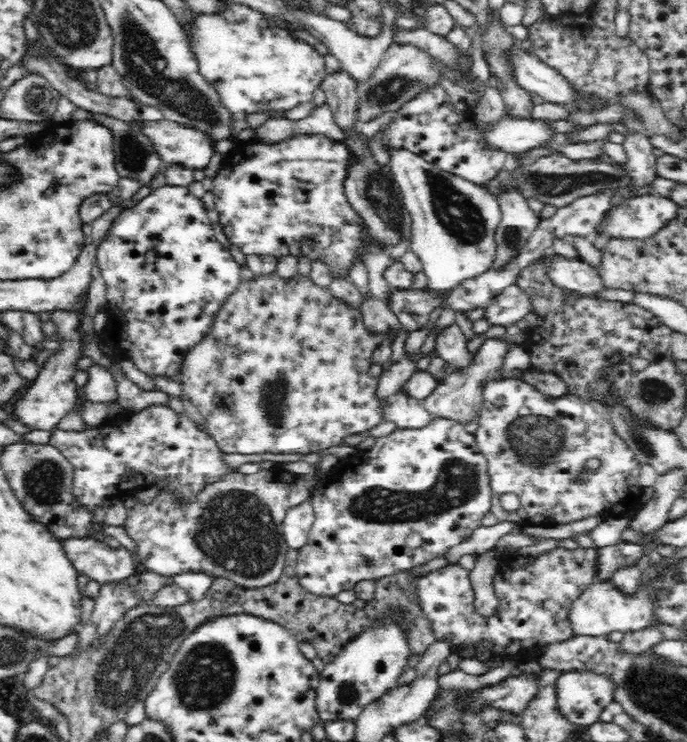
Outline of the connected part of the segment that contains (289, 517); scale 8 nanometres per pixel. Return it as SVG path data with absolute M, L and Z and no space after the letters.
M310 500L287 510L282 523L282 536L289 548L299 549L307 543L313 516Z

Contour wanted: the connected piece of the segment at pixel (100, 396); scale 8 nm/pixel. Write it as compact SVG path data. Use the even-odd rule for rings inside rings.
M92 362L85 370L88 374L88 382L80 388L80 392L85 394L86 399L94 402L116 400L116 385L112 373L106 368L106 365Z

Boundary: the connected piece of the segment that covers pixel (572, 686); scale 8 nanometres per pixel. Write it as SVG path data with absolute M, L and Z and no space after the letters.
M591 671L564 672L553 686L558 713L574 726L590 726L600 721L600 714L614 701L610 679Z

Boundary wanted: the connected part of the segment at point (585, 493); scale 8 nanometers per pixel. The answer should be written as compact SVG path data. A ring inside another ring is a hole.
M520 377L489 380L484 384L482 393L484 393L484 405L477 419L479 427L474 436L478 449L482 451L482 454L487 460L487 473L489 476L489 487L491 488L491 505L489 511L492 512L499 521L516 522L523 525L540 525L546 526L546 528L550 526L550 528L552 528L552 526L556 526L556 524L570 524L570 522L586 520L586 518L592 518L592 516L598 516L598 514L601 516L626 516L630 510L642 506L640 497L643 488L640 487L638 483L641 463L635 457L632 449L628 448L624 441L617 436L617 432L613 429L612 423L608 420L608 417L590 398L582 398L570 392L557 397L548 396L534 388L531 384L524 382ZM592 458L598 458L602 463L598 468L588 469L588 467L586 467L586 461ZM505 493L514 493L519 497L520 506L517 510L506 511L502 508L502 505L500 505L500 497Z

